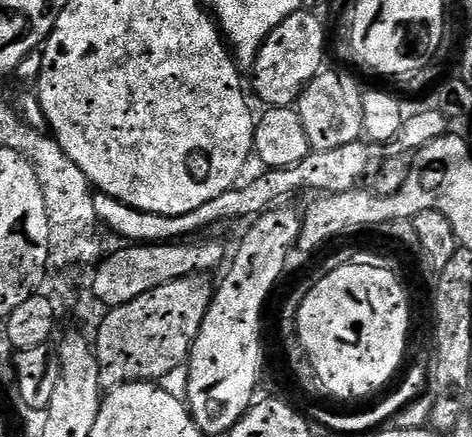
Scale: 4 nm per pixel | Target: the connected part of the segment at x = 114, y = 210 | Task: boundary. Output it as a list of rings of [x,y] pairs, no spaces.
[[[421,108],[419,113],[411,112],[406,118],[404,127],[400,127],[400,135],[386,145],[375,145],[359,139],[346,144],[345,147],[336,147],[332,151],[311,151],[300,163],[283,169],[272,169],[263,172],[263,177],[255,181],[247,180],[233,189],[224,191],[217,199],[196,207],[196,211],[188,211],[184,215],[156,215],[148,211],[140,211],[128,203],[118,201],[114,197],[99,196],[96,200],[96,215],[103,226],[106,225],[118,237],[123,237],[123,242],[137,243],[140,245],[165,245],[178,243],[183,239],[192,239],[196,233],[210,229],[221,221],[234,221],[237,217],[255,219],[271,207],[285,202],[285,197],[293,193],[302,193],[305,189],[315,189],[315,194],[347,193],[359,188],[365,177],[373,178],[384,162],[389,157],[417,154],[419,149],[428,147],[436,139],[447,136],[448,118],[440,115],[440,111],[428,111]]]

